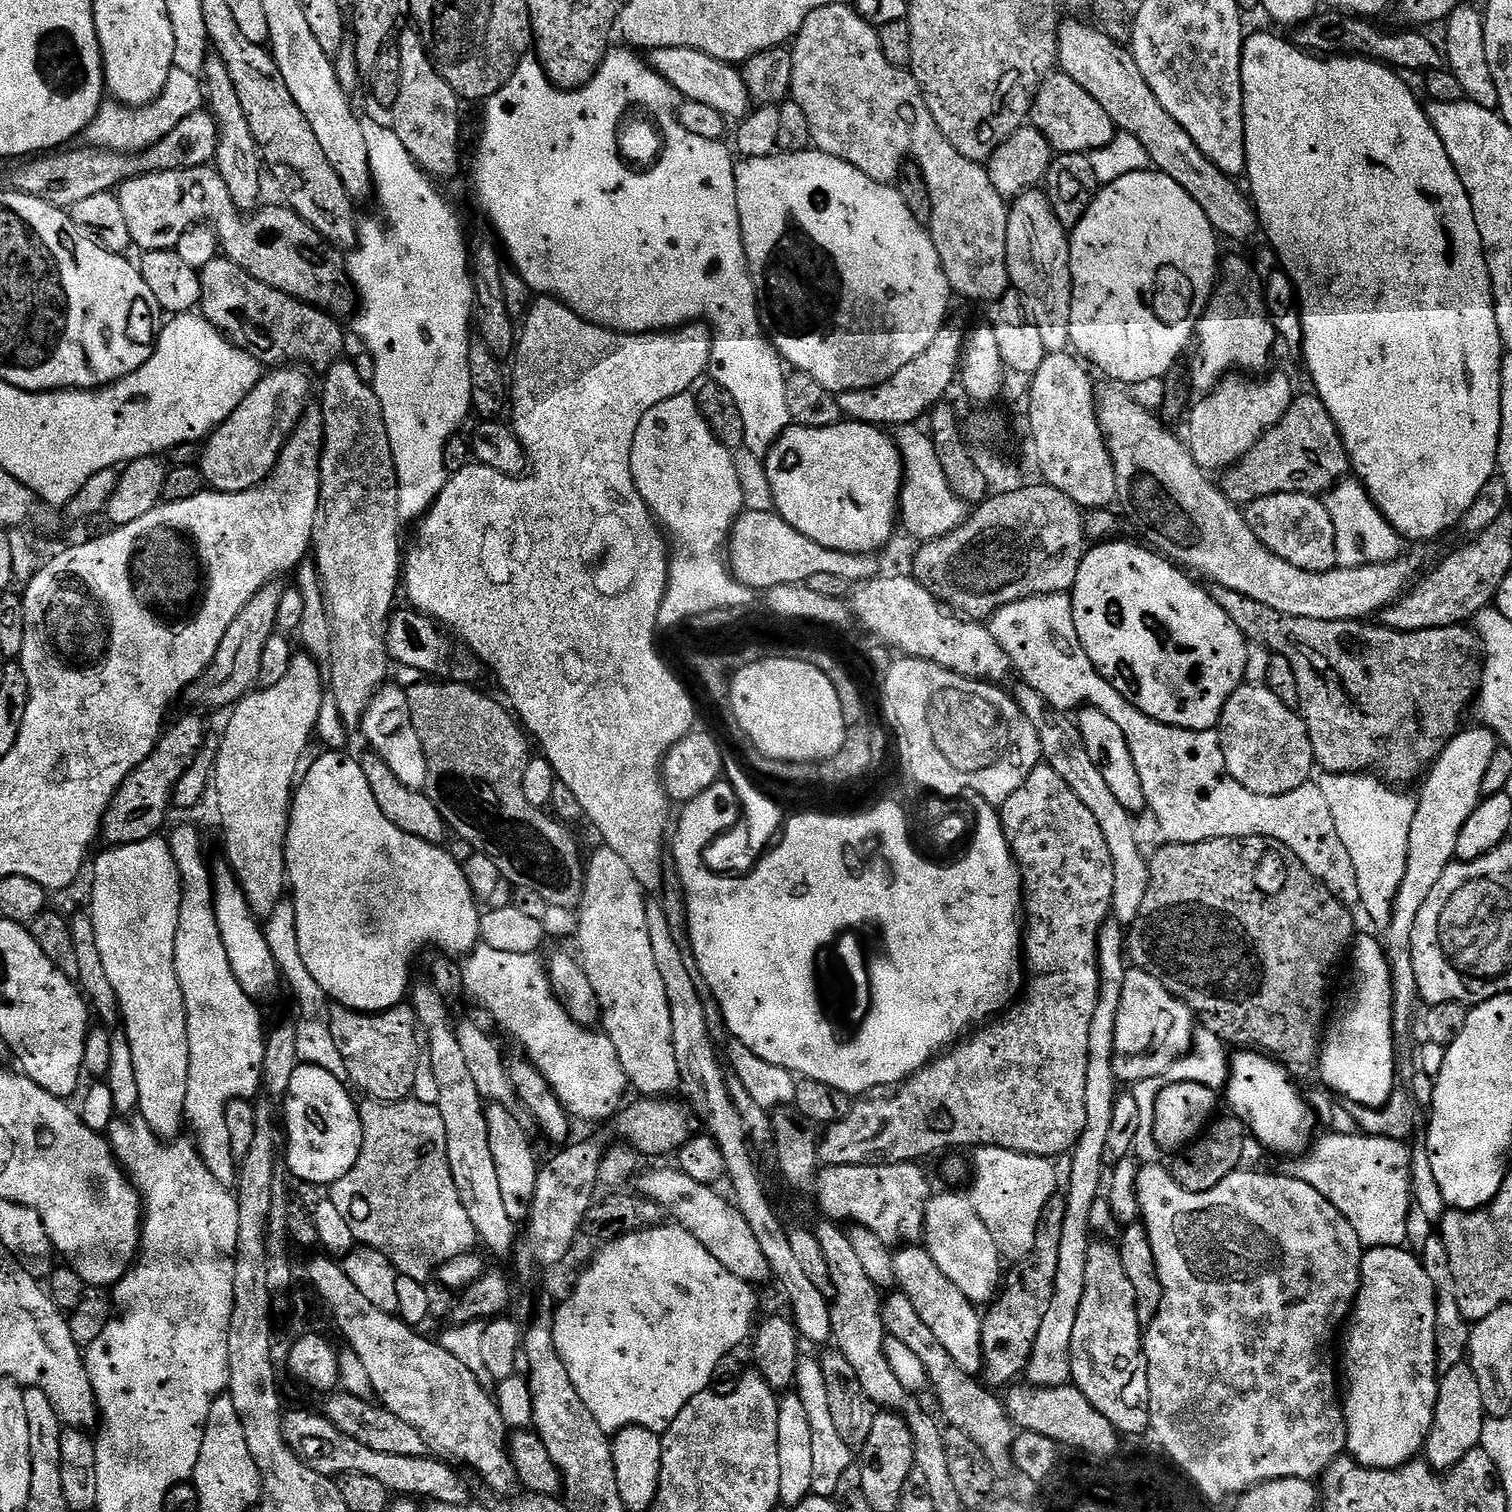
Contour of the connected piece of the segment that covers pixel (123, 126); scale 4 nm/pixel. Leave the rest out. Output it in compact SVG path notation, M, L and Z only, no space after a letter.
M173 67L170 78L166 78L166 86L162 86L162 92L154 102L144 105L142 108L129 108L127 106L101 107L88 127L84 129L82 136L93 148L106 148L109 152L122 152L135 154L144 151L145 148L154 146L182 118L190 118L190 114L201 111L206 100L206 92L201 81L194 74L186 74L186 70Z

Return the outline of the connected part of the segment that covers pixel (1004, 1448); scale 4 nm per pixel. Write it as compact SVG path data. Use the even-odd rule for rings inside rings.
M894 1292L890 1295L892 1296L889 1299L887 1297L882 1304L883 1324L886 1328L887 1335L892 1337L897 1343L903 1345L904 1348L914 1351L914 1354L917 1354L922 1364L926 1366L929 1385L938 1398L938 1404L942 1410L942 1414L947 1420L945 1423L949 1427L960 1429L970 1436L971 1440L975 1442L977 1447L983 1452L987 1464L994 1473L1001 1474L1001 1472L1008 1471L1011 1473L1014 1468L1014 1461L1012 1459L1013 1442L1016 1440L1018 1434L1015 1425L1009 1418L1007 1405L1005 1403L1003 1405L990 1392L992 1390L988 1389L977 1377L974 1377L971 1373L957 1366L957 1363L954 1362L954 1358L950 1357L946 1348L937 1341L934 1332L926 1326L926 1322L922 1322L922 1318L918 1316L918 1312L914 1309L913 1303L910 1302L903 1293Z

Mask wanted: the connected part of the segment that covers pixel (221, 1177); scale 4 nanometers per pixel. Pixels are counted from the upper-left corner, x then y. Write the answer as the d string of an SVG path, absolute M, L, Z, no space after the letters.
M176 828L170 835L174 862L180 871L182 902L178 914L178 934L174 942L174 970L178 974L178 986L182 986L182 998L186 1006L186 1026L190 1046L190 1078L186 1086L184 1119L191 1128L200 1157L214 1178L227 1188L233 1189L238 1182L238 1163L233 1158L230 1133L226 1123L227 1106L234 1100L251 1101L255 1092L262 1088L263 1058L266 1027L260 1017L257 1001L250 999L246 990L238 986L234 970L230 970L230 958L226 958L226 946L222 946L222 934L218 934L218 922L214 914L212 897L212 872L204 857L204 844L196 828Z

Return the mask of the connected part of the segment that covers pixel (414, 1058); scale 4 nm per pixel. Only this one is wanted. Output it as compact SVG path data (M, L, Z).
M408 1006L385 1012L355 1012L349 1008L333 1007L328 1013L330 1034L342 1062L346 1062L348 1080L356 1083L371 1099L381 1102L407 1100L416 1084L416 1063L422 1060L422 1044L416 1041L418 1021Z

